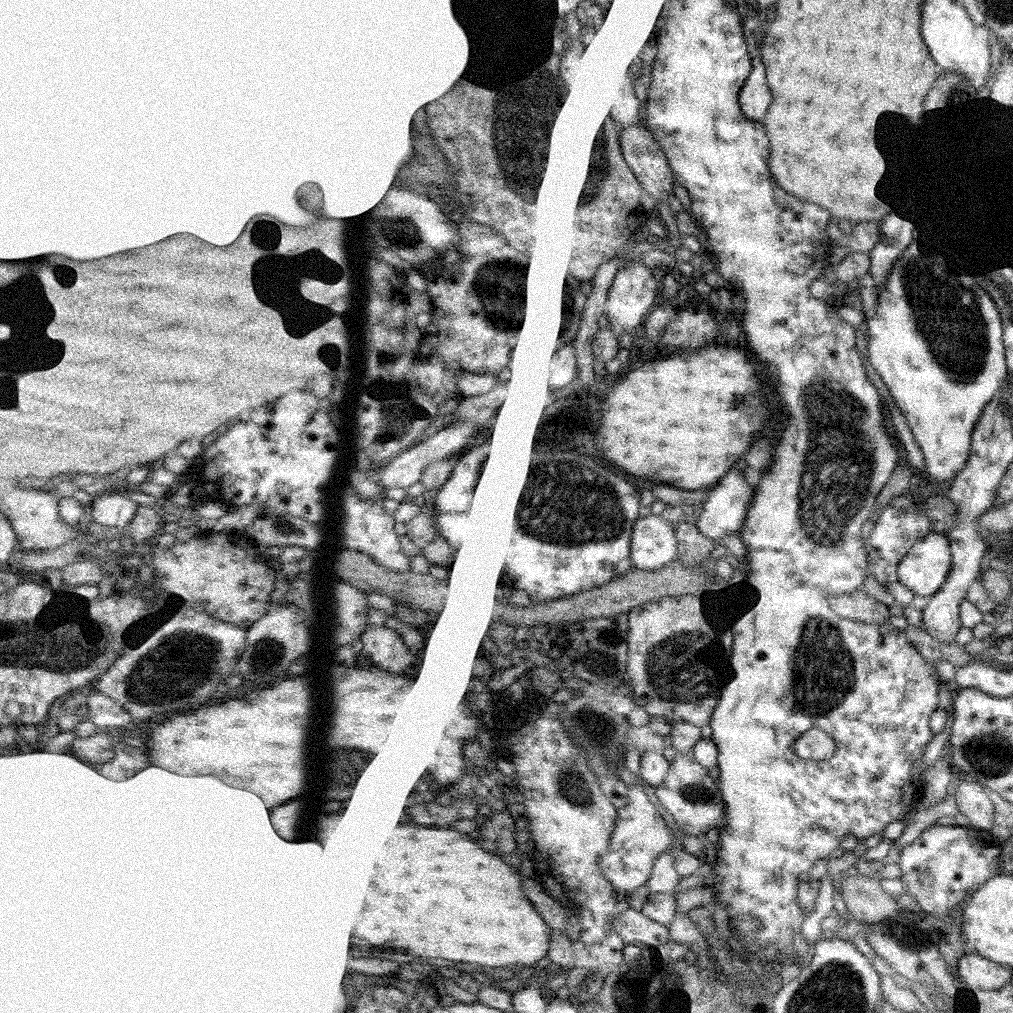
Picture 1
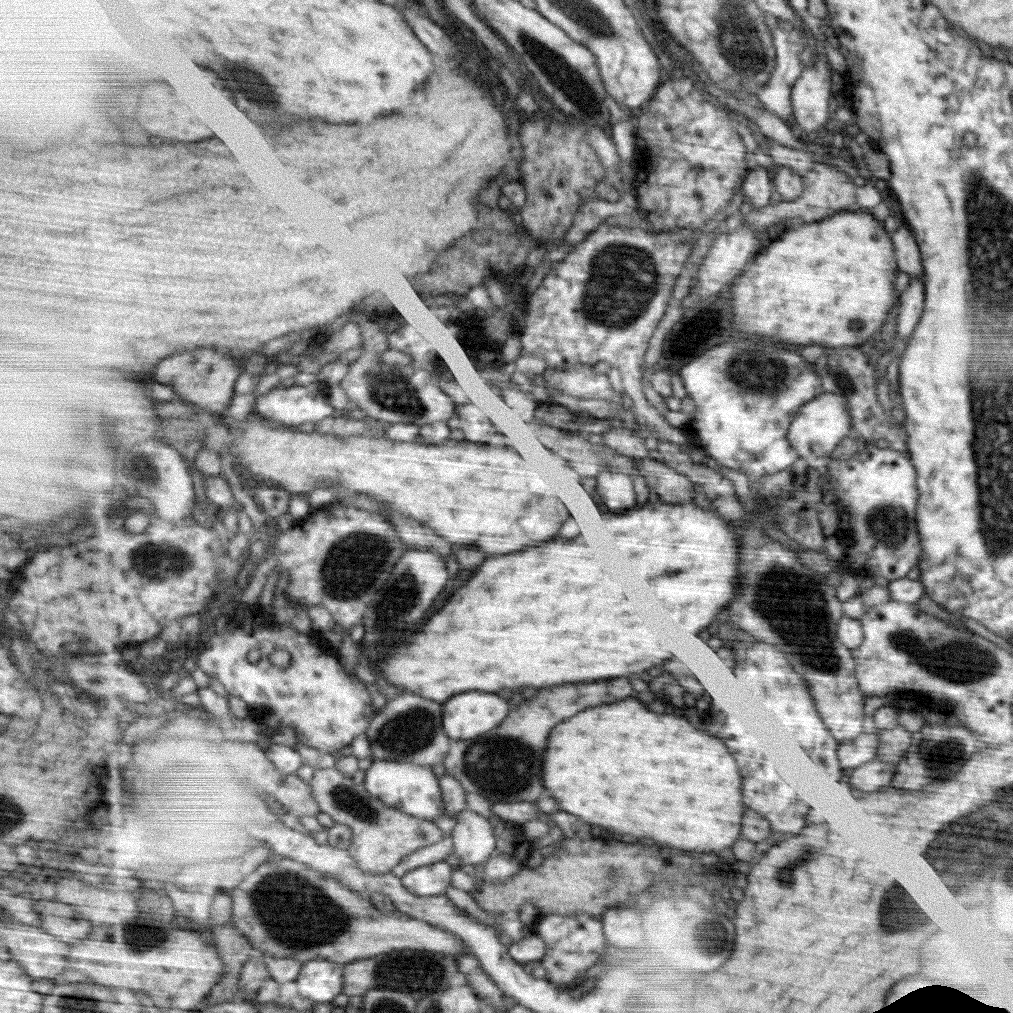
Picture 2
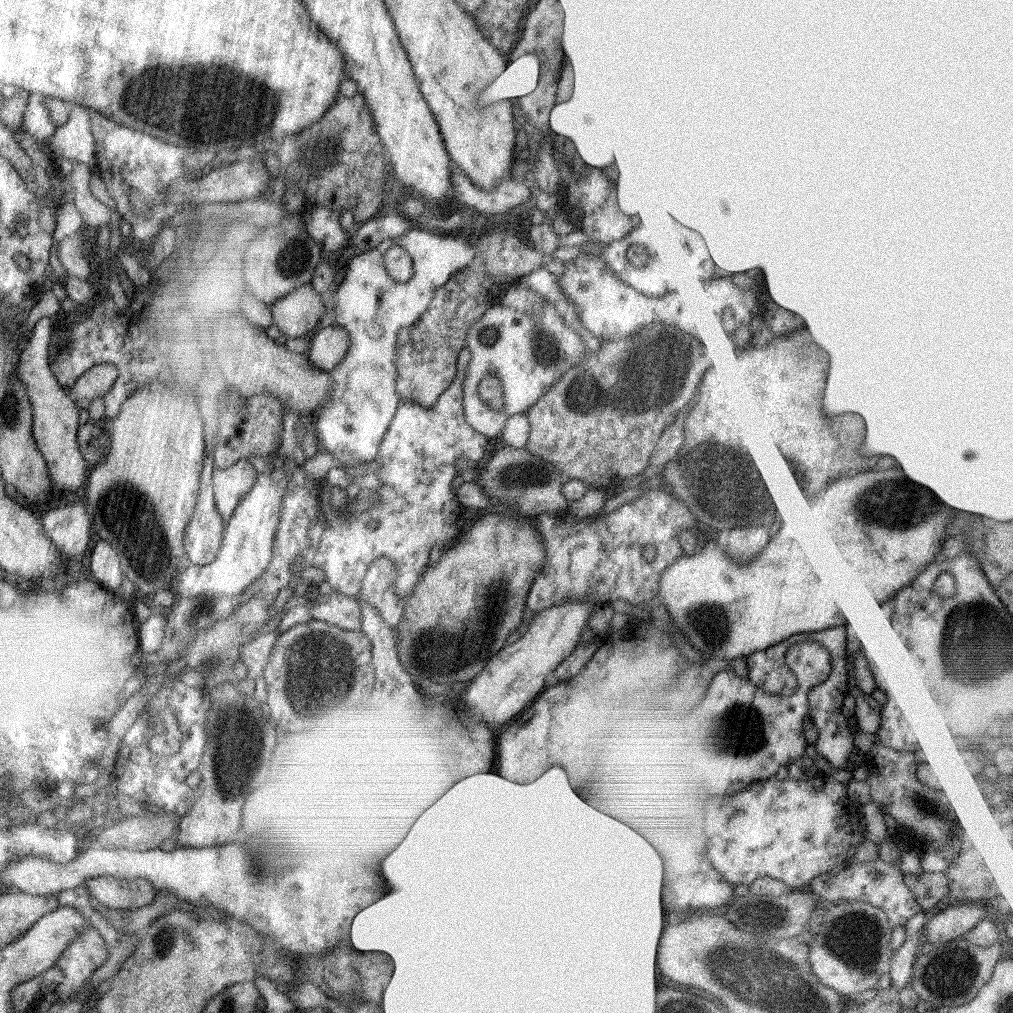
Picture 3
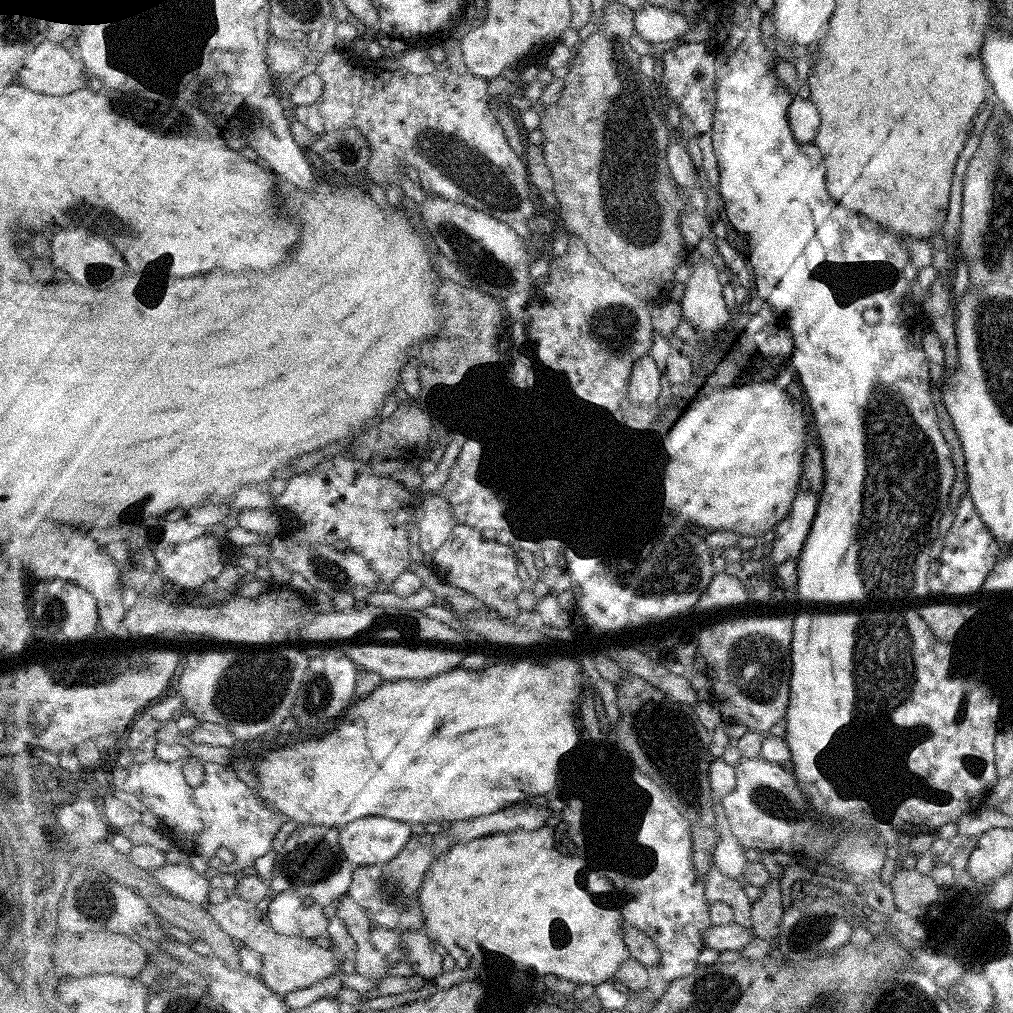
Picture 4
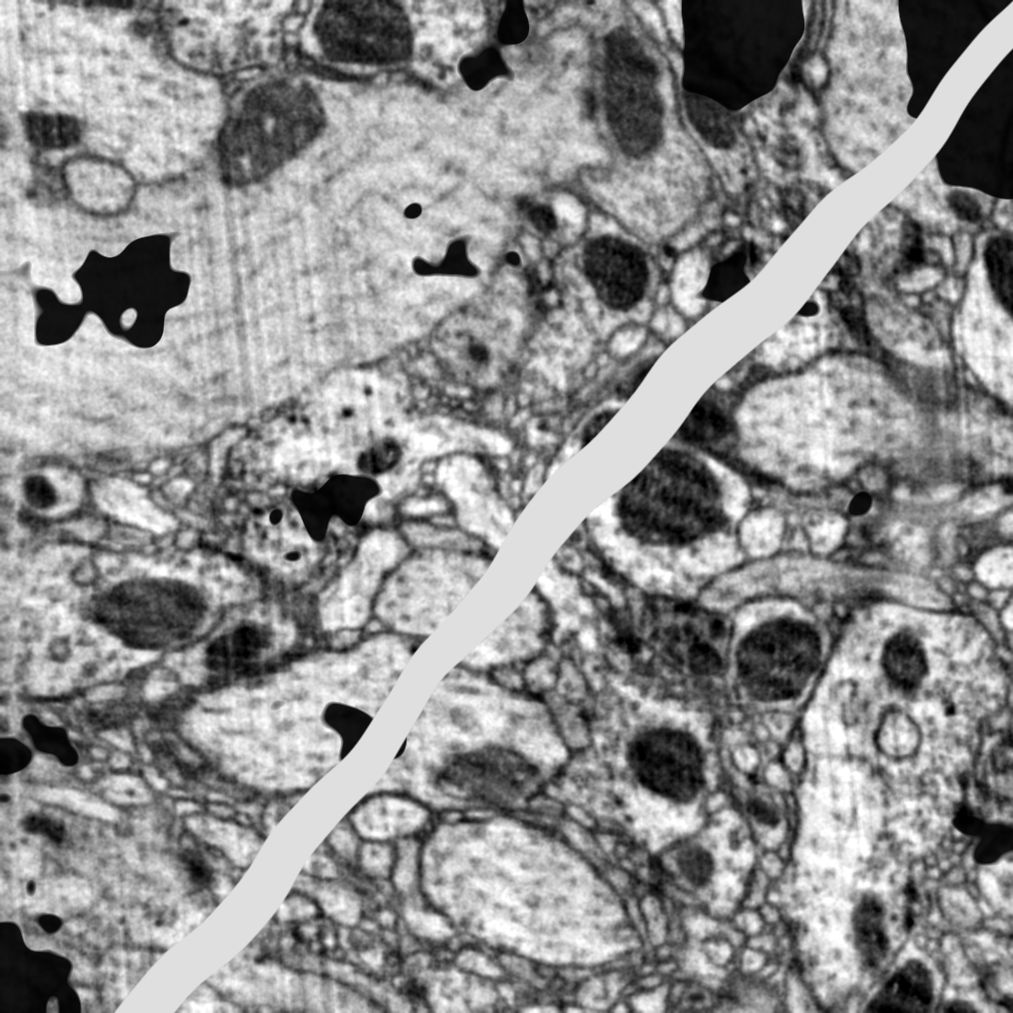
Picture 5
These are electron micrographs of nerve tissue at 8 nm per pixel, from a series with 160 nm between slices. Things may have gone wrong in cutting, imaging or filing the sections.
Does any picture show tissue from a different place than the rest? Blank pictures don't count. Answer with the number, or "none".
3

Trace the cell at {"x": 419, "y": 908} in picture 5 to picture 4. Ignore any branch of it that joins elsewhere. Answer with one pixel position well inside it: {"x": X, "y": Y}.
{"x": 423, "y": 958}

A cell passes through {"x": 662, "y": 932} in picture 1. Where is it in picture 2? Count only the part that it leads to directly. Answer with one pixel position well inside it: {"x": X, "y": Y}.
{"x": 869, "y": 778}

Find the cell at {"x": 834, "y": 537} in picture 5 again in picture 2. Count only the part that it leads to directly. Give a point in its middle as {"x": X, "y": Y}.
{"x": 912, "y": 303}

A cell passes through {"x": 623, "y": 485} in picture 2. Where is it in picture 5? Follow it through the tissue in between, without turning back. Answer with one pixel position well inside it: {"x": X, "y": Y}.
{"x": 541, "y": 675}

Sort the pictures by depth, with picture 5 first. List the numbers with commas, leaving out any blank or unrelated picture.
5, 1, 4, 2

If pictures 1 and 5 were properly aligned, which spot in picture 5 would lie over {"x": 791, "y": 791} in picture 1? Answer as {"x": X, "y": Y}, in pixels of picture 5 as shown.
{"x": 877, "y": 788}

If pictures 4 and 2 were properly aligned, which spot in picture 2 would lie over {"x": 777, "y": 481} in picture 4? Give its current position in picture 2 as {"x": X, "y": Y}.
{"x": 884, "y": 296}

